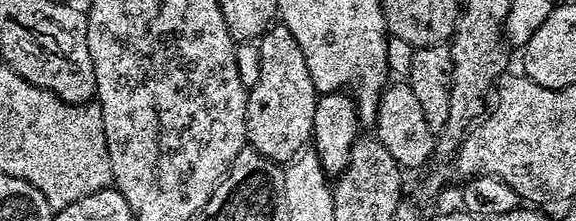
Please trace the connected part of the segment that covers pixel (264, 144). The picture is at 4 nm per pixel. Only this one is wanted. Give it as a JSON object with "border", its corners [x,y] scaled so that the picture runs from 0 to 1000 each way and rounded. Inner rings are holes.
{"border":[[[470,113],[455,154],[446,213],[451,231],[451,376],[444,376],[444,394],[432,403],[427,425],[427,633],[432,670],[443,674],[453,710],[464,710],[477,738],[502,738],[540,652],[545,615],[542,534],[549,525],[556,425],[542,376],[542,339],[535,339],[528,231],[521,231],[514,158],[507,158],[497,113]]]}

